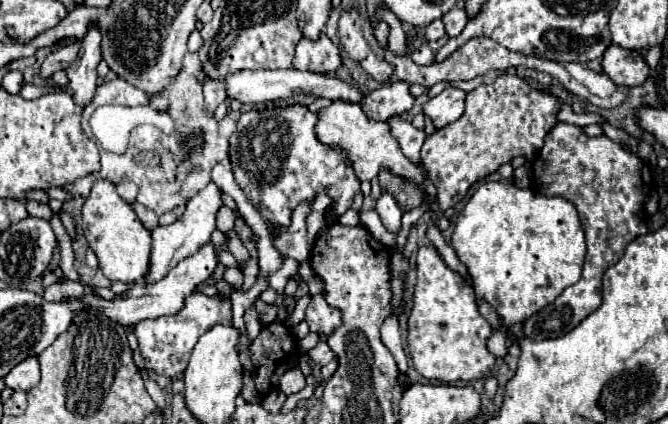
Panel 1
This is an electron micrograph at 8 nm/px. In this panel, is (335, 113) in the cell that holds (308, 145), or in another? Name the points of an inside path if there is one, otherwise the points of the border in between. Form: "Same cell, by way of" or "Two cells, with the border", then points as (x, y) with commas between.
Two cells, with the border (316, 113), (317, 122), (314, 130), (318, 142), (326, 146), (339, 148), (346, 155), (347, 163), (354, 169), (358, 180), (361, 181)

